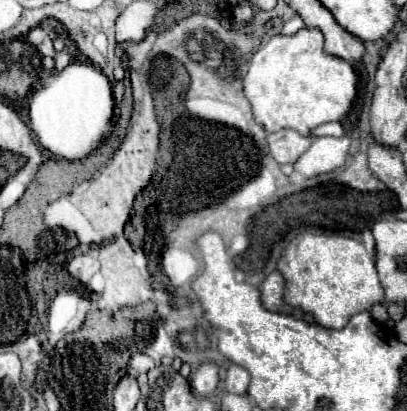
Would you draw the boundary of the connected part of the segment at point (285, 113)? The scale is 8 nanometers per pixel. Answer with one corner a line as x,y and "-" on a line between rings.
302,28
300,32
292,36
272,36
250,60
248,72
244,76
244,94
252,106
254,120
264,126
266,132
276,132
282,128
296,130
302,136
308,136
308,132
320,124
336,122
340,120
352,106
352,100
356,98
356,74
350,62
340,60
336,56
330,56
322,50
324,38
320,30

